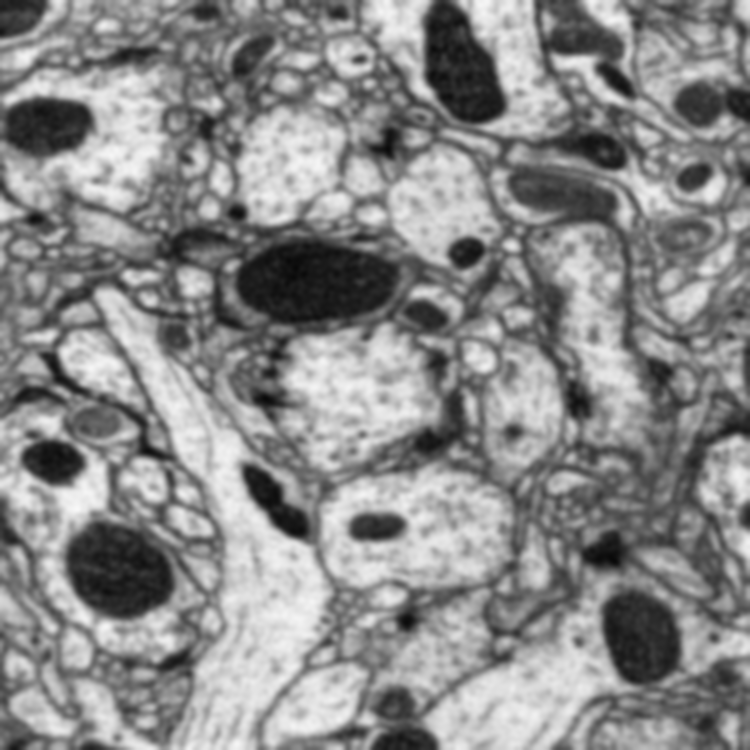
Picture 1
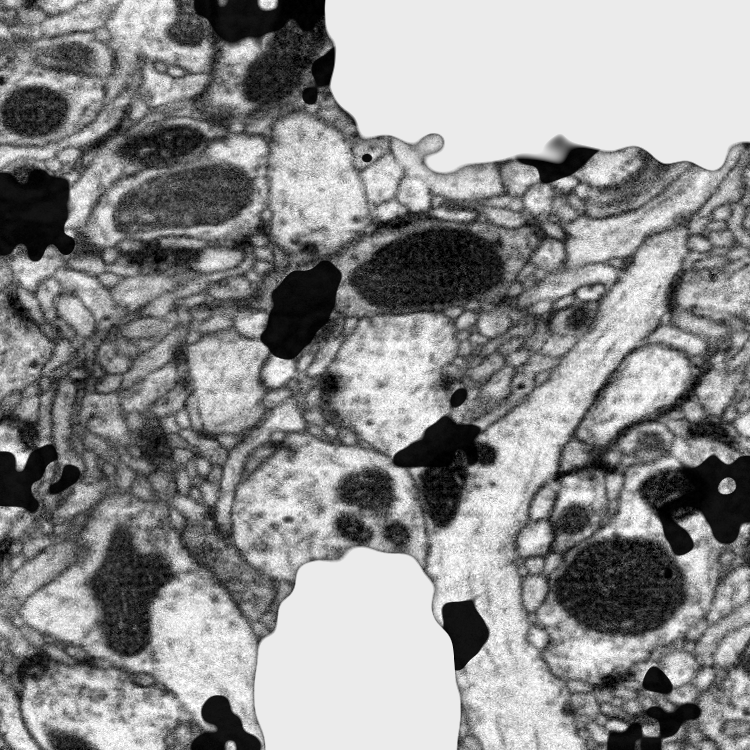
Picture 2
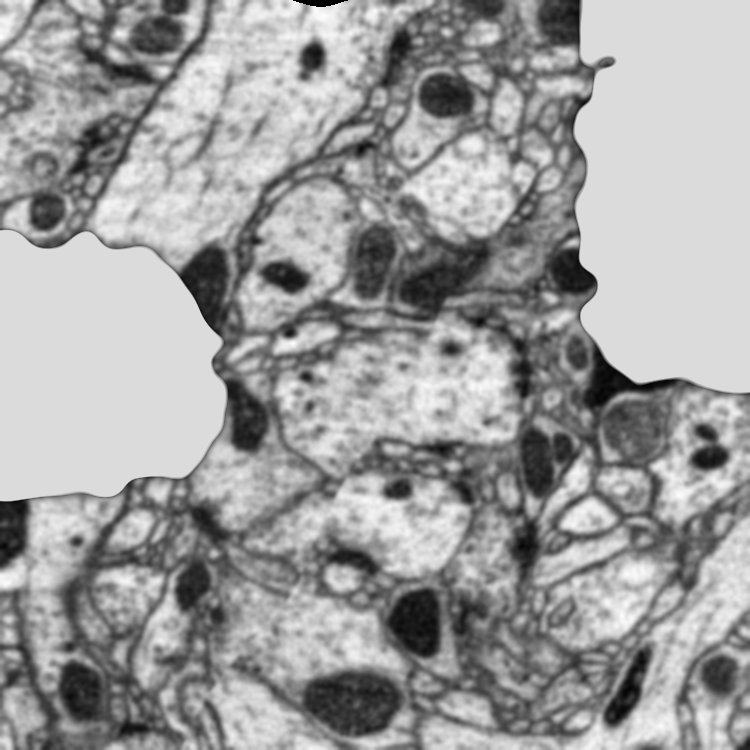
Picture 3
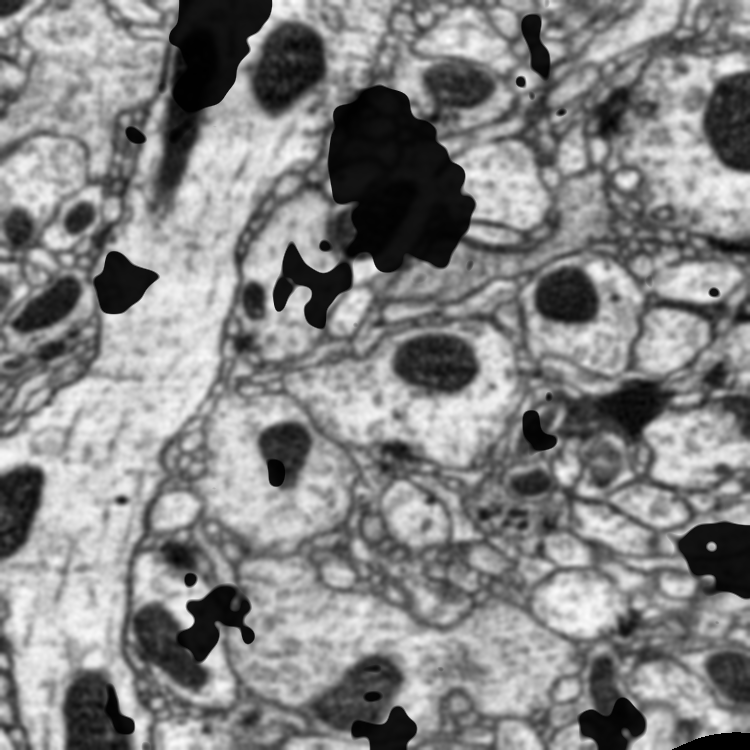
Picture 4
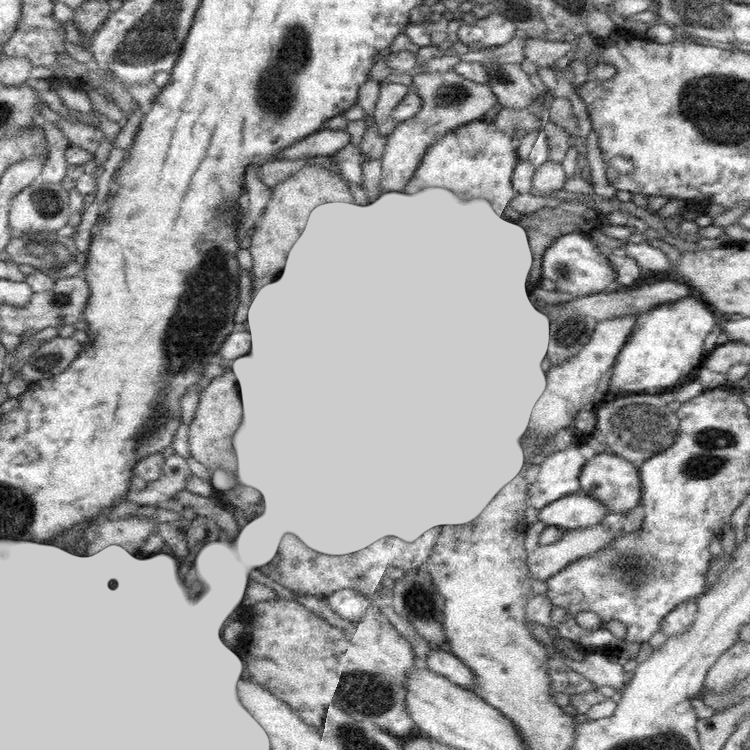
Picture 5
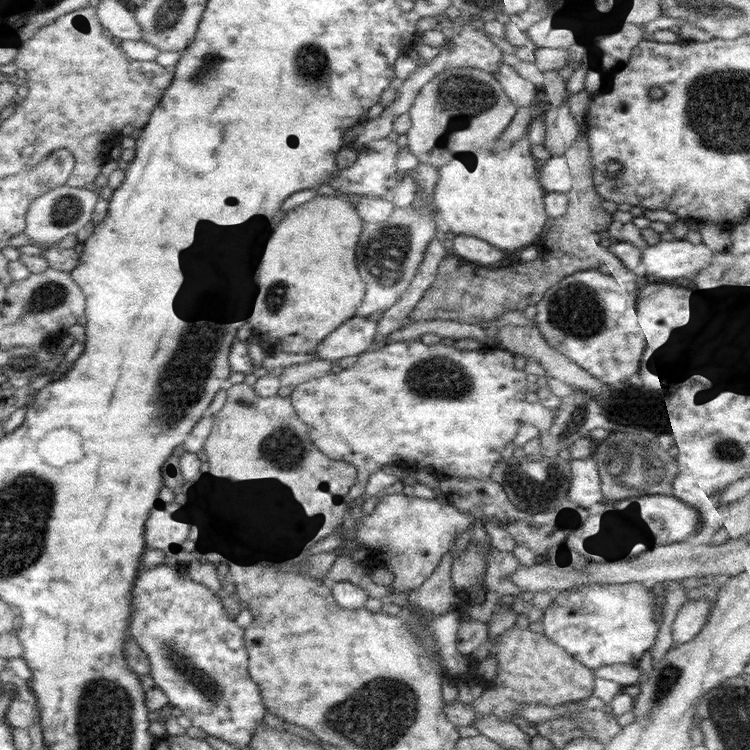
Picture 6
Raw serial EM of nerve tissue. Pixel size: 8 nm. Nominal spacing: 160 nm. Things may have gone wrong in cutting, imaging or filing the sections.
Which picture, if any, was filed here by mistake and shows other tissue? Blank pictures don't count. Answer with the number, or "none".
none

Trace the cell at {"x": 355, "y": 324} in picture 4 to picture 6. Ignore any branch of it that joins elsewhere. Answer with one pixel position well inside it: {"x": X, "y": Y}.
{"x": 357, "y": 335}

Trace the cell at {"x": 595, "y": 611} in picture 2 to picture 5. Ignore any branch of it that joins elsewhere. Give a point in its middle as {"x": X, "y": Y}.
{"x": 687, "y": 494}

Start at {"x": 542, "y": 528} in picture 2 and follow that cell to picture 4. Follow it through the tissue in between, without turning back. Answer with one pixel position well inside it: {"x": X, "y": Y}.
{"x": 599, "y": 524}

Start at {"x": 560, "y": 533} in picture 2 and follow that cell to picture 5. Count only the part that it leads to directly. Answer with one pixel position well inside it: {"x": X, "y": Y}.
{"x": 605, "y": 479}

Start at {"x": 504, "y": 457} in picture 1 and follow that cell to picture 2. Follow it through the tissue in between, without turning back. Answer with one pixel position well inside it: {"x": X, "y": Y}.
{"x": 223, "y": 375}

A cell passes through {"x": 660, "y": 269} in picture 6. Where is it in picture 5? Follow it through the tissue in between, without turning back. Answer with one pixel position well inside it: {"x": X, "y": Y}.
{"x": 649, "y": 260}

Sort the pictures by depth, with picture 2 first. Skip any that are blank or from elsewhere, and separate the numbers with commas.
2, 1, 5, 3, 6, 4

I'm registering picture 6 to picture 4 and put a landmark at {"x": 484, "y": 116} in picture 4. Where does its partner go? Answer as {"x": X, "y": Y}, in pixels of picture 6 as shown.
{"x": 487, "y": 132}

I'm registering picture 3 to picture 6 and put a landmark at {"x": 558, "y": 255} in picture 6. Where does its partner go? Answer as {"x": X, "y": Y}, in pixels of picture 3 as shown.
{"x": 557, "y": 222}

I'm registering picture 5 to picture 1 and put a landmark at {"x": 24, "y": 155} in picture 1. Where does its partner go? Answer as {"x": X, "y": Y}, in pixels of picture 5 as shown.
{"x": 731, "y": 131}

